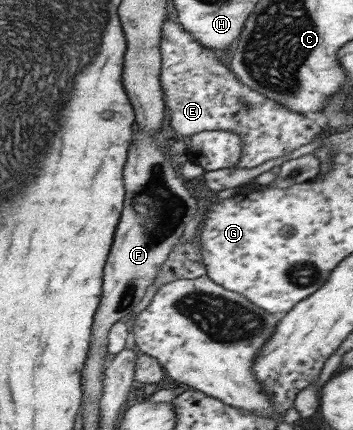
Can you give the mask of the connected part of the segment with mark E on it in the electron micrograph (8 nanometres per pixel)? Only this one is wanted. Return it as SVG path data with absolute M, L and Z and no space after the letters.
M171 17L167 18L163 26L161 77L166 94L166 106L170 110L169 125L177 133L177 139L182 136L190 138L203 131L219 129L235 131L243 135L245 148L243 148L243 158L233 168L257 168L265 160L289 154L295 148L309 144L314 138L319 138L326 133L313 120L304 117L294 109L287 108L286 105L279 104L278 101L271 100L270 97L263 96L263 92L245 84L227 66L223 66L220 54L224 52L217 54L217 50L207 48L201 40L197 40L191 32L187 32L187 28L179 23L177 18L174 22Z

